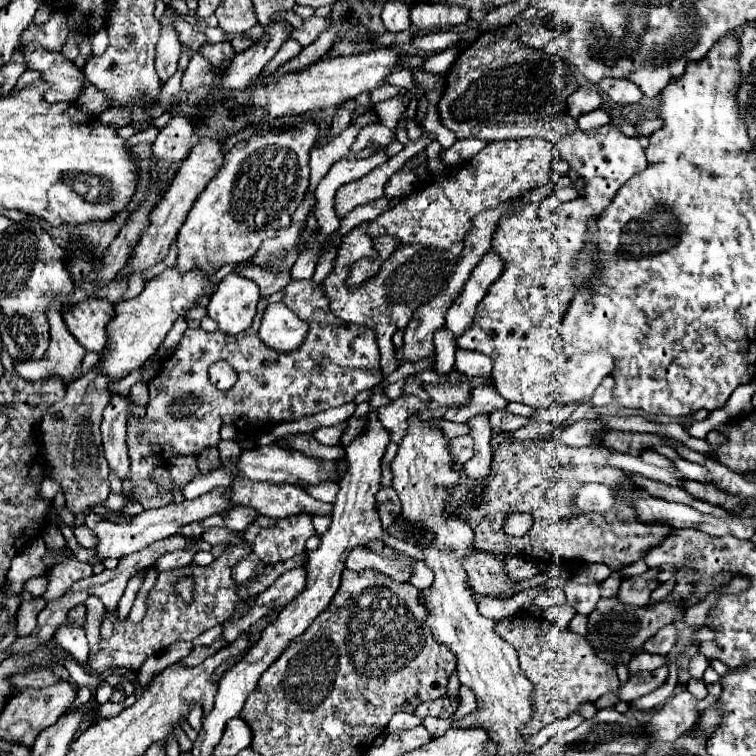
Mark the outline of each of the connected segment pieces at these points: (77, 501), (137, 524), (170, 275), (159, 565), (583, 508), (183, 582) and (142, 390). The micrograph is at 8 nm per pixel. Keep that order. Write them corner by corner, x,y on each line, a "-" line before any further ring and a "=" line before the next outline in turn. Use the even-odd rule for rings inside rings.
94,369
76,379
66,389
64,399
48,407
40,421
40,449
44,461
50,465
50,477
62,485
66,505
72,505
72,513
86,513
96,505
102,505
110,493
108,465
102,457
100,421
102,411
110,403
110,381
98,377
=
214,489
210,493
204,493
192,501
184,501
184,503
172,503
166,505
166,509
152,509
152,511
142,511
140,515
132,517
130,523
112,523
112,521
98,521
96,515
88,515
88,527
92,529
92,533
98,537
98,543
94,547
96,557
100,561
112,557
112,559
120,559
124,555
130,555
134,551
140,551
148,545
152,545
154,541
172,537
180,531
180,527
188,525
188,523
196,523
196,521
204,521
210,515
216,515
224,509
230,509
230,505
226,505
226,501
222,501
222,497
218,497
218,493
222,493
222,489
=
166,269
156,279
148,281
144,291
130,301
116,303
116,317
106,327
108,347
100,355
98,373
106,375
110,381
118,381
126,377
130,371
144,367
148,357
160,347
172,323
178,317
186,317
188,309
196,305
196,297
200,293
208,293
208,273
178,273
178,269
=
182,549
182,551
166,553
166,555
162,555
162,559
158,559
158,561
154,563
154,567
158,569
158,573
162,573
162,571
170,571
170,569
186,567
186,565
192,563
194,553
196,553
196,551
190,551
190,549
=
586,483
580,489
576,489
572,499
572,515
582,513
602,513
604,507
612,507
614,495
606,485
600,483
=
182,577
182,579
176,583
176,591
178,591
178,595
180,595
186,603
192,601
192,589
194,589
192,577
=
136,382
130,389
129,398
133,407
145,407
149,399
148,385
144,382

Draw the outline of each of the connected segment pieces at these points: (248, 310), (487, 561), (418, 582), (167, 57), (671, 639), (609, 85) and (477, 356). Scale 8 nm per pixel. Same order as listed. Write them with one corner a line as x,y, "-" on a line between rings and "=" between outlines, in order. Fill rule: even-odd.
230,273
218,283
218,289
206,309
218,323
220,331
238,335
252,325
258,301
258,285
252,279
=
474,551
466,557
466,563
462,563
462,567
470,575
470,587
482,595
496,597
498,593
516,587
516,583
508,579
502,559
492,553
=
416,561
416,571
414,571
414,577
410,579
410,583
418,589
428,589
434,581
434,573
422,563
422,561
=
167,10
160,20
161,30
158,45
156,45
156,71
160,81
168,81
176,73
178,59
182,53
182,45
174,23
174,11
=
668,625
668,627
660,629
652,637
652,641
646,643
646,651
650,651
650,653
668,653
676,645
676,641
678,641
678,631
676,631
674,625
=
604,79
598,83
598,87
618,105
634,105
643,97
638,85
626,79
-
602,83
604,83
604,89
602,89
=
462,351
456,353
456,369
468,377
486,377
492,373
492,359
478,351

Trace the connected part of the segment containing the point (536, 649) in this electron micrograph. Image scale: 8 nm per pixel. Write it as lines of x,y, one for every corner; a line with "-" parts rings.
518,611
498,621
496,633
504,637
504,641
512,643
512,647
518,651
520,667
534,685
532,703
535,712
521,729
524,735
534,735
546,725
568,717
582,703
594,703
604,693
616,691
620,687
616,669
596,657
584,635
576,635
570,629
560,629
542,615

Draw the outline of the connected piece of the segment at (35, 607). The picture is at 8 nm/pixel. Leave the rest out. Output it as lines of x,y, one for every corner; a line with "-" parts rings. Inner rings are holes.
32,597
30,601
22,601
22,605
18,609
18,617
16,617
16,621
18,621
18,625
16,625
18,637
28,635
36,627
36,617
44,607
46,607
44,597

